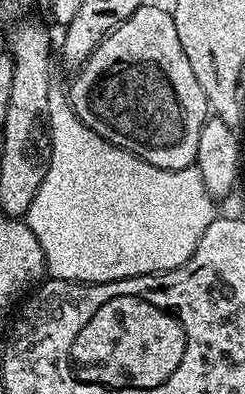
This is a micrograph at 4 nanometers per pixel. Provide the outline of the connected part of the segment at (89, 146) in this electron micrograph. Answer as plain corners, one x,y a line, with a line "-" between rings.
70,110
52,111
47,118
47,130
51,134
51,157
25,222
33,234
37,234
37,242
41,242
47,259
47,272
54,279
106,284
109,280
168,272
189,259
209,222
217,218
216,201
207,191
198,167
170,172
153,166
89,130
89,126

